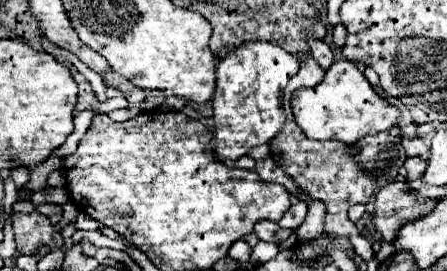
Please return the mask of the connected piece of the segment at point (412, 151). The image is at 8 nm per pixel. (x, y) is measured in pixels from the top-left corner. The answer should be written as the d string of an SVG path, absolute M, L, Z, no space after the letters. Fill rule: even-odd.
M402 137L400 141L402 147L406 149L406 155L408 157L422 157L422 159L428 159L430 157L430 149L428 149L428 145L422 141L422 139L418 139L418 137Z

